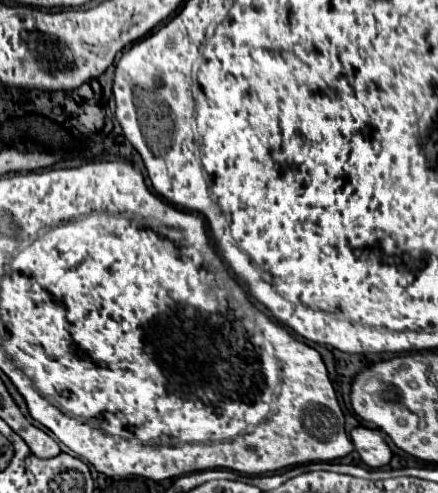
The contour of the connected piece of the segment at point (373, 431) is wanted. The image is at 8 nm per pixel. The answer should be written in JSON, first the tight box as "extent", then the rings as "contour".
{"extent":[350,424,392,468],"contour":[[[360,424],[350,432],[350,439],[354,442],[362,462],[368,464],[370,468],[382,468],[390,462],[392,450],[390,450],[382,430]]]}

